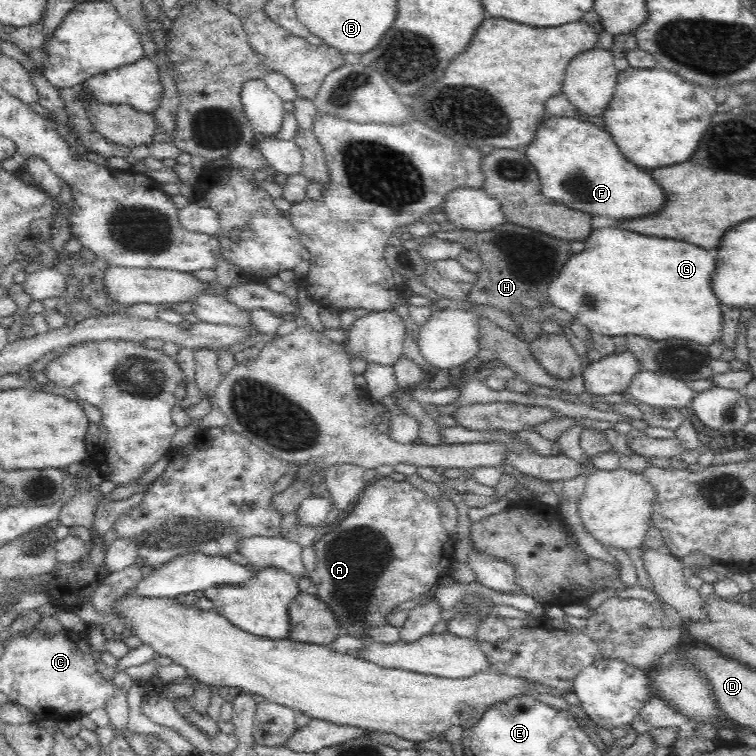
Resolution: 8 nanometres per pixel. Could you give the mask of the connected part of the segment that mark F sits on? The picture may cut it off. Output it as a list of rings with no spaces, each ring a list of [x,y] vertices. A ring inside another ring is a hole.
[[[545,116],[534,132],[534,140],[524,149],[528,161],[539,175],[541,191],[544,196],[555,200],[574,210],[581,210],[591,216],[608,216],[612,220],[632,220],[640,216],[648,216],[664,206],[664,192],[652,180],[652,176],[636,164],[630,164],[618,150],[608,131],[590,122],[583,121],[580,117],[568,118],[567,116]]]

